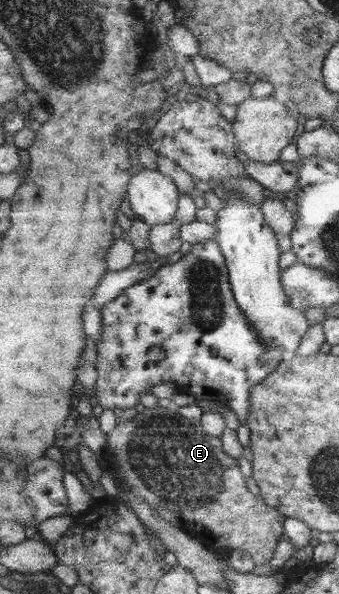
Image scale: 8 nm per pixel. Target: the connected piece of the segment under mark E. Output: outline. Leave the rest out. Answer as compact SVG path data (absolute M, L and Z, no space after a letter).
M166 405L155 409L146 408L131 420L120 419L118 427L116 427L116 429L114 429L110 435L107 436L107 440L110 446L110 452L112 452L112 456L116 458L118 464L120 465L119 472L124 474L124 478L126 478L126 482L128 482L127 486L138 497L144 498L146 502L148 502L148 504L152 504L154 508L168 508L168 510L175 512L184 523L184 527L193 532L196 532L199 537L202 537L213 548L216 546L222 546L224 550L226 550L226 547L228 546L228 550L232 550L234 552L244 550L246 554L250 554L250 556L252 556L255 564L258 566L271 564L271 562L274 560L280 541L285 535L285 522L288 520L288 517L283 515L277 508L270 506L270 503L267 503L262 495L254 496L254 494L250 492L250 488L248 488L248 482L246 482L246 475L242 470L239 459L227 452L225 450L224 441L208 433L203 423L196 424L193 420L186 418L185 415L183 415L179 410L169 410Z

